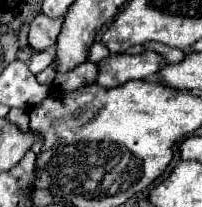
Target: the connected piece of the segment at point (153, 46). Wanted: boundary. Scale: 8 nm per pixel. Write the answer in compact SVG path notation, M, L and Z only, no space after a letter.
M150 41L144 44L146 50L153 50L163 54L165 62L174 64L182 61L185 57L183 52L177 48L170 48L155 41Z

